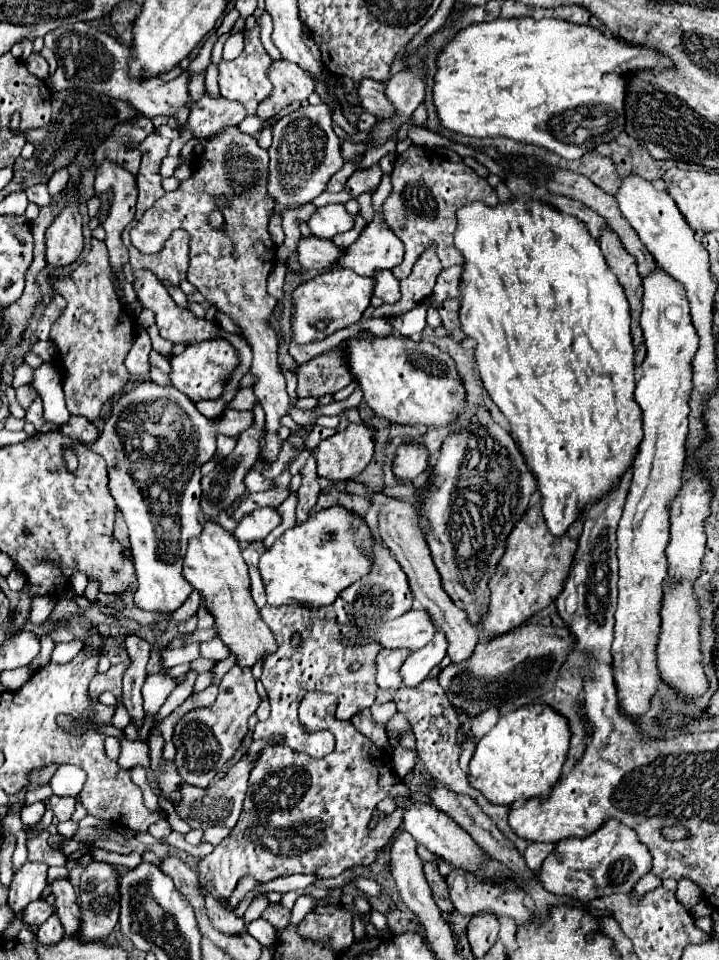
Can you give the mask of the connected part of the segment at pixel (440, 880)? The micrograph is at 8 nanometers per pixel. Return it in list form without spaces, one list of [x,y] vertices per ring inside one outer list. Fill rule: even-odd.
[[[434,862],[424,864],[424,874],[426,874],[426,880],[428,880],[430,890],[432,890],[434,896],[450,898],[450,888],[446,886],[446,878],[438,872],[438,866]]]

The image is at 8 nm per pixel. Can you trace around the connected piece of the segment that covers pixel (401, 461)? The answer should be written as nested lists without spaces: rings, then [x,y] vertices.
[[[404,444],[398,448],[398,456],[394,460],[394,474],[408,482],[414,478],[420,478],[422,474],[428,474],[432,466],[428,464],[428,454],[422,446]]]

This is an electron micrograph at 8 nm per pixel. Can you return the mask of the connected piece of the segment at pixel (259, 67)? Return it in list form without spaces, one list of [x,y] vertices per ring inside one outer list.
[[[256,24],[256,28],[252,28],[248,32],[248,38],[246,38],[246,48],[242,51],[240,56],[232,61],[222,60],[222,48],[224,48],[224,42],[226,42],[228,34],[222,34],[218,36],[216,44],[214,44],[214,50],[212,50],[212,62],[220,66],[220,74],[218,74],[218,84],[220,84],[220,94],[228,100],[240,100],[244,102],[248,114],[254,114],[256,106],[260,100],[264,100],[270,92],[272,92],[272,84],[268,80],[268,66],[272,64],[272,58],[268,56],[268,52],[264,50],[262,42],[260,42],[260,28]]]

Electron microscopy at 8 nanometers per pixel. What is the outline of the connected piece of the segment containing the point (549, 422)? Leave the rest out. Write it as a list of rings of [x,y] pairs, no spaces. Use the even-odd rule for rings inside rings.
[[[512,198],[496,206],[486,206],[482,202],[472,202],[462,206],[458,210],[458,228],[454,232],[454,246],[464,256],[462,278],[460,278],[460,294],[462,294],[460,328],[466,336],[476,340],[476,364],[478,364],[478,372],[484,382],[484,388],[488,390],[492,402],[508,418],[512,426],[512,436],[518,442],[518,448],[524,454],[526,464],[538,478],[540,496],[542,496],[542,514],[546,518],[546,526],[550,528],[554,536],[562,536],[568,530],[568,526],[580,516],[584,506],[590,508],[600,498],[600,494],[604,494],[606,490],[610,490],[610,486],[616,484],[616,480],[622,476],[626,466],[630,466],[630,460],[634,458],[636,448],[642,440],[642,412],[640,412],[640,406],[632,398],[636,380],[634,380],[634,364],[632,364],[634,346],[630,338],[628,300],[624,296],[620,282],[614,278],[614,274],[606,266],[598,240],[590,236],[584,222],[540,200]]]

